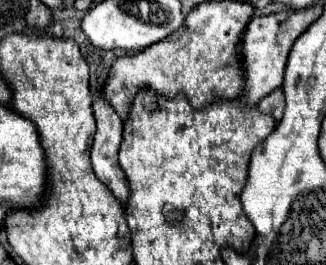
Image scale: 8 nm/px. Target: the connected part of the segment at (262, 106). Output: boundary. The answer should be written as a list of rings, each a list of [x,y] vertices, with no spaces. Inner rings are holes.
[[[276,88],[268,96],[264,96],[264,100],[260,100],[260,104],[256,104],[256,108],[260,112],[272,114],[276,122],[282,120],[282,112],[284,112],[284,92],[282,92],[282,88]]]

